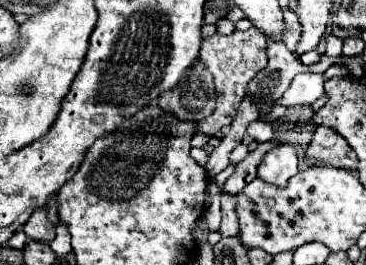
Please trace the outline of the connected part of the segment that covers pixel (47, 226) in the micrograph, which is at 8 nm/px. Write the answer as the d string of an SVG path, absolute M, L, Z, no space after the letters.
M37 208L31 214L31 220L27 220L27 224L23 226L25 234L33 240L41 240L41 242L51 242L55 238L55 226L47 216L45 208Z

